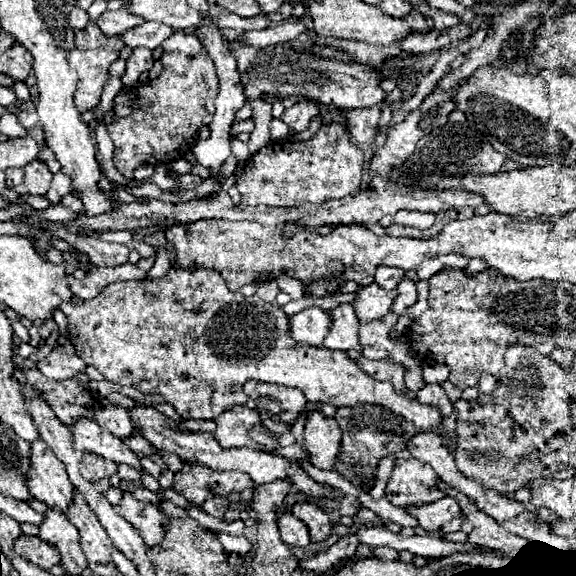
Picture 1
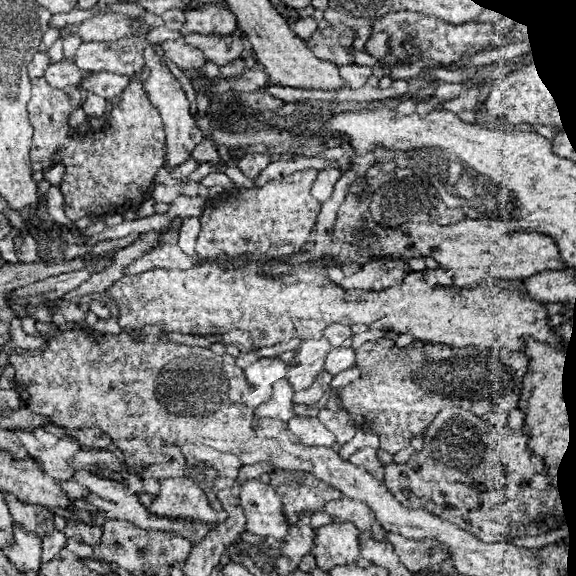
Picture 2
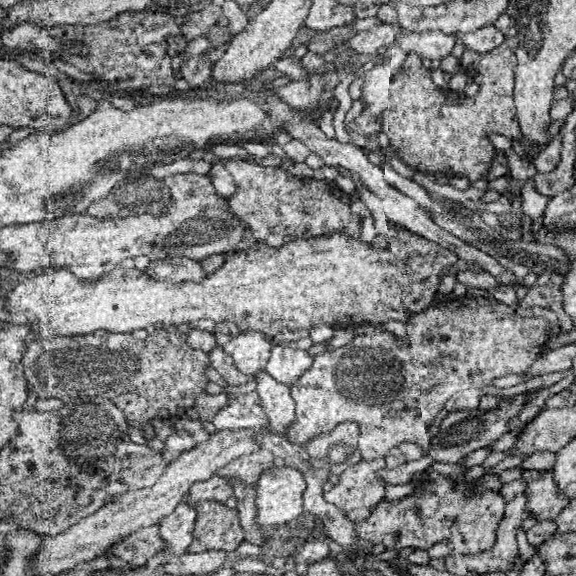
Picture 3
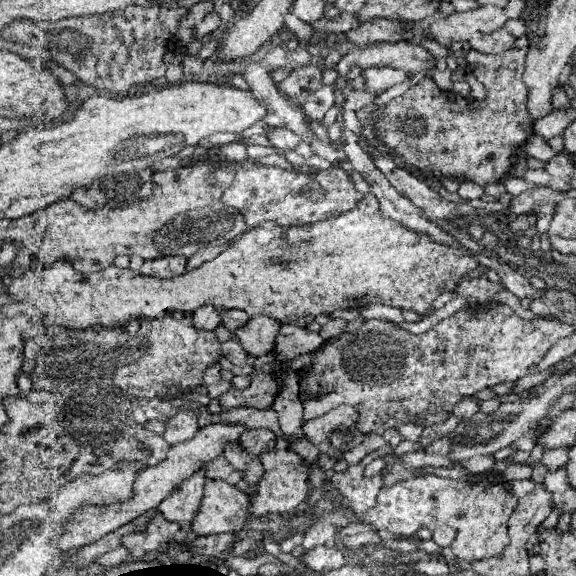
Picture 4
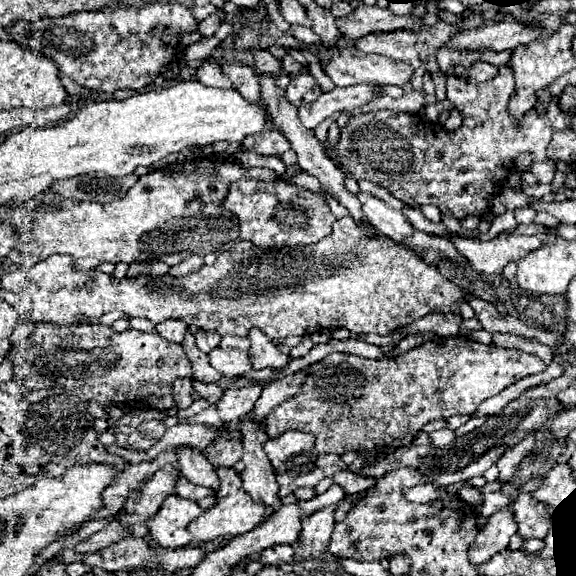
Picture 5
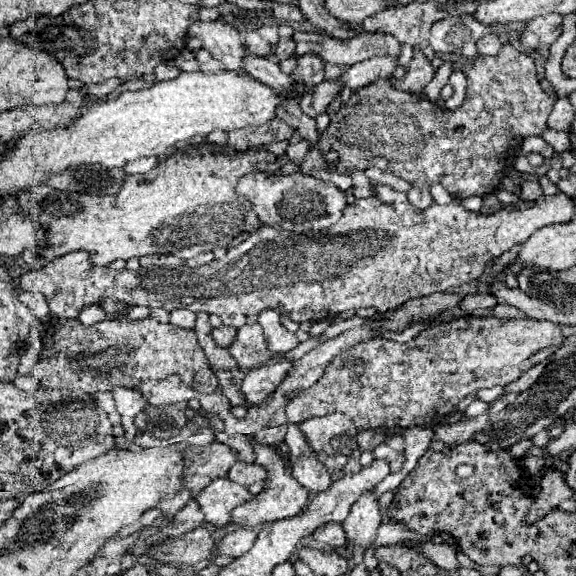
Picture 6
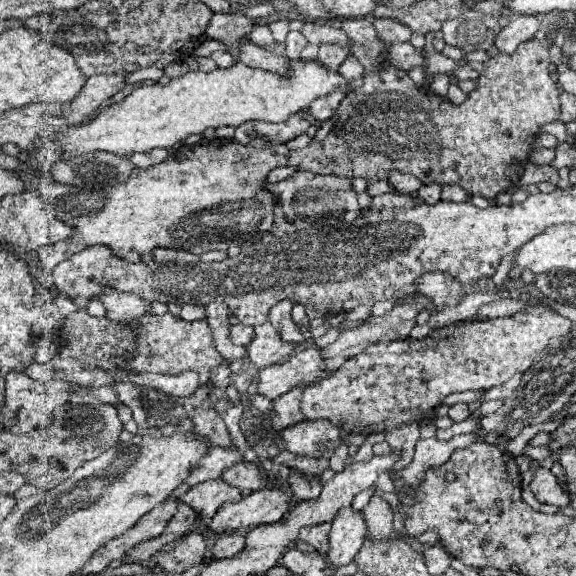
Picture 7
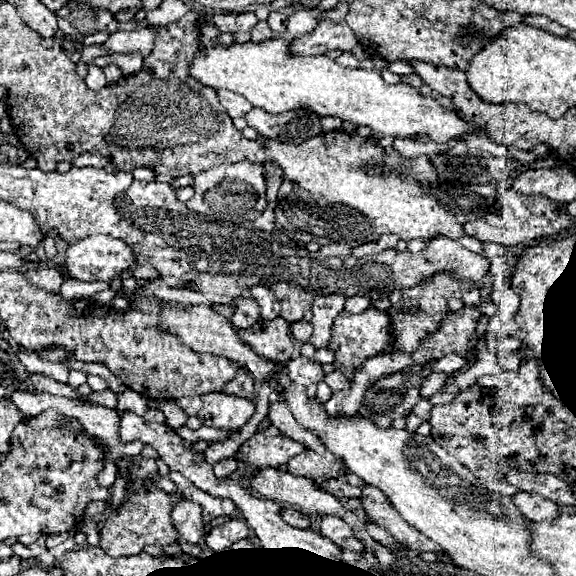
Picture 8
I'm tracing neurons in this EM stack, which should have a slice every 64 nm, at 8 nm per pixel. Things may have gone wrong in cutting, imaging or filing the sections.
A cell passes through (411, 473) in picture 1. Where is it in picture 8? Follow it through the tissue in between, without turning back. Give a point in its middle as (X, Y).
(318, 467)

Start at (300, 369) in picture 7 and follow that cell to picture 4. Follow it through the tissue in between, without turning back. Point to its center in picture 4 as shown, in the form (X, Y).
(262, 391)

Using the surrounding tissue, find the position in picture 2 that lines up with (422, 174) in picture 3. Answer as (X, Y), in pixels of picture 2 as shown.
(127, 209)

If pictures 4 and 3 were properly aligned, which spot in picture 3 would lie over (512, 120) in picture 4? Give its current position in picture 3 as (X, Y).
(503, 115)

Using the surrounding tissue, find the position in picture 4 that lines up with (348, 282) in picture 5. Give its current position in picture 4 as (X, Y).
(378, 256)

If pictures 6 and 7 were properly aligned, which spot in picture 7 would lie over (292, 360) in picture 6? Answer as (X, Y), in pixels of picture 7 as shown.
(305, 357)

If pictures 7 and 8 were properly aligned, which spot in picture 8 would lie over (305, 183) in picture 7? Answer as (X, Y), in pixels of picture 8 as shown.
(245, 174)

